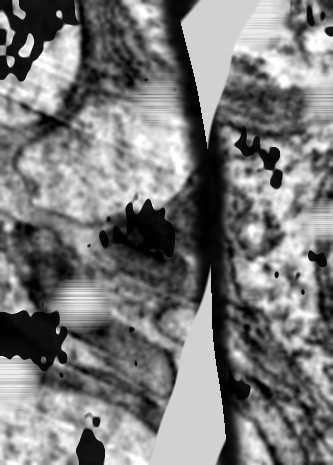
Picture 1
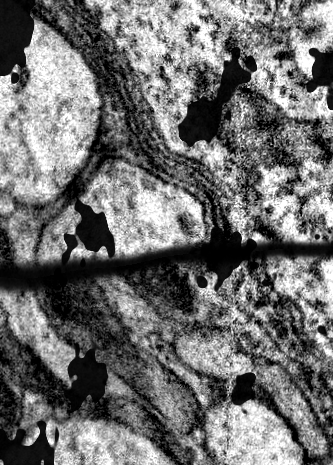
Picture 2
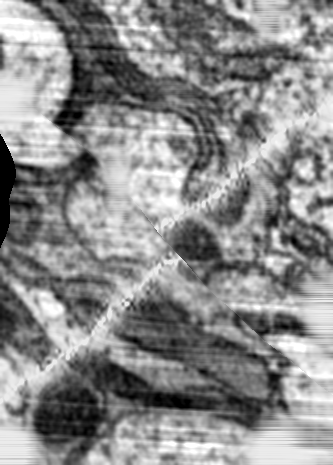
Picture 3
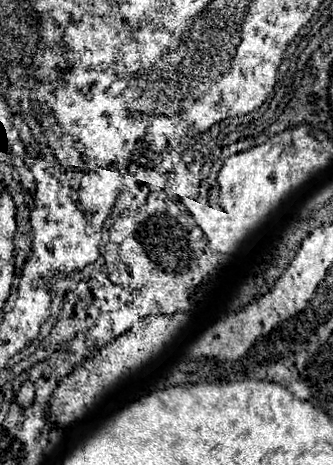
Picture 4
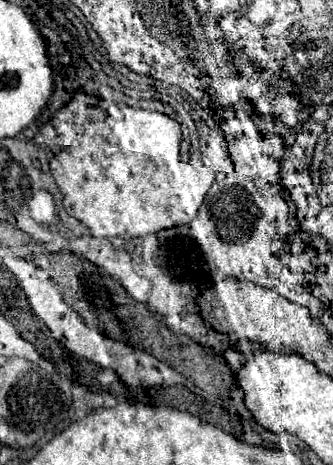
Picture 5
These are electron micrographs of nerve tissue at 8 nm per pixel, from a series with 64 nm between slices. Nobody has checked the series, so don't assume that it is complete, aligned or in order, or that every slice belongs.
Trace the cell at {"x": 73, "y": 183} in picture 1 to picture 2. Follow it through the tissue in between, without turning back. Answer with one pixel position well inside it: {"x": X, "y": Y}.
{"x": 127, "y": 225}

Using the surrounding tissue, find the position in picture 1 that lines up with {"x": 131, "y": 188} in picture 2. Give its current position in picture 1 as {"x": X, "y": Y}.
{"x": 118, "y": 116}

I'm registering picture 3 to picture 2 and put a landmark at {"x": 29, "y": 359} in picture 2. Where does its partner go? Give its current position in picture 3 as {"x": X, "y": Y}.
{"x": 104, "y": 366}

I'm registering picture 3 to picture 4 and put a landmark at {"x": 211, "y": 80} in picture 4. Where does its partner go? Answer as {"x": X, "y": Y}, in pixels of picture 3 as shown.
{"x": 180, "y": 38}

